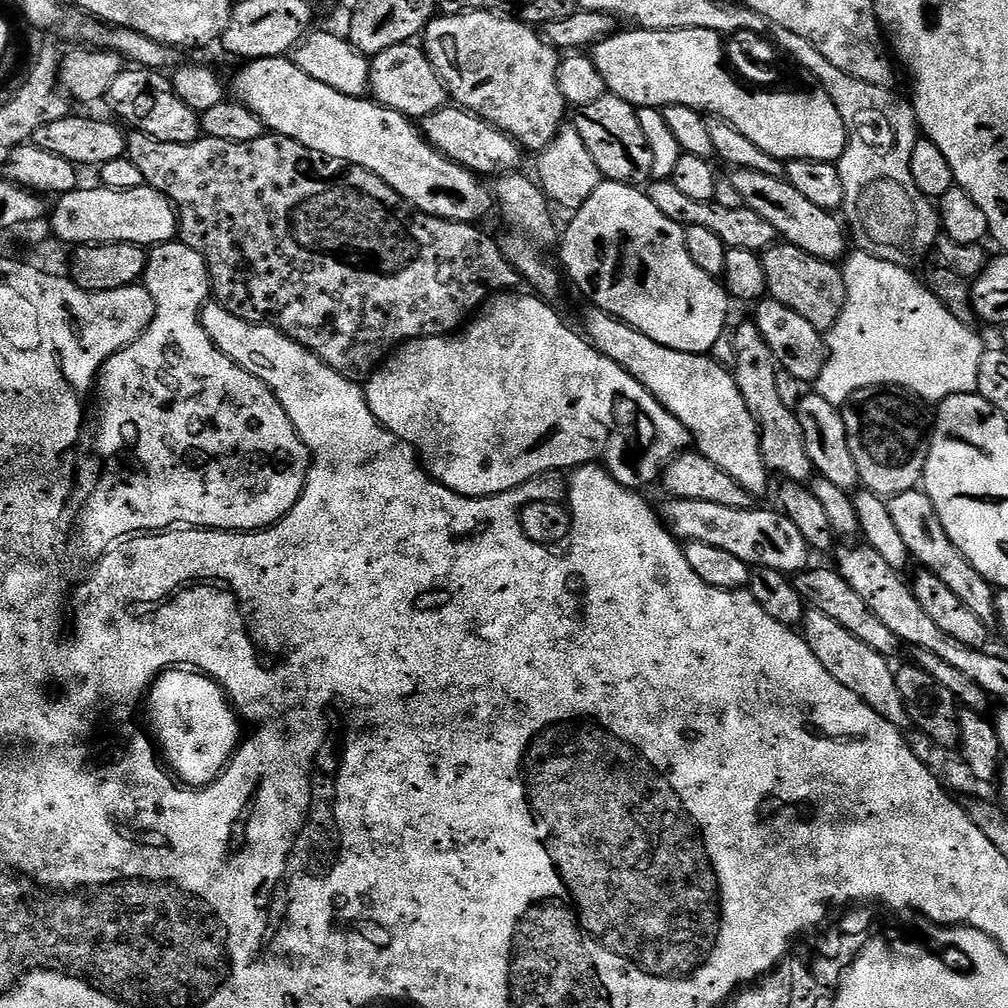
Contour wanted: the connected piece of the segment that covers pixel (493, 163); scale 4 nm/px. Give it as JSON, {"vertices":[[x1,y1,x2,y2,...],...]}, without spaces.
{"vertices":[[445,106,434,110,434,114,423,117,422,135,447,160,461,164,462,167,469,168,471,172,484,178,488,178,487,176,496,178,515,172,521,167,522,149,512,137,498,130,480,116,475,116,474,113,459,106]]}

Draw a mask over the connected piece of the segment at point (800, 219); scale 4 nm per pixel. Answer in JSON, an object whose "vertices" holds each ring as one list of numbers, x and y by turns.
{"vertices":[[749,168,735,169,730,178,742,197,744,207,754,210,754,214,761,218,766,218,766,222,774,226,777,237,806,250,806,254,814,254,833,262,839,261,849,251,850,236,845,221,837,213,822,210,822,206,814,206,814,202,809,202,799,190,794,190,787,179,758,174,758,170]]}

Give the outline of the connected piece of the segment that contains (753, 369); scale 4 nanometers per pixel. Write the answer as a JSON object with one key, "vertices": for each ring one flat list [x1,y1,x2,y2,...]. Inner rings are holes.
{"vertices":[[755,322,737,326,732,336,732,360,736,363,734,375,738,390,760,428,760,449,769,473,776,475,777,472,784,480,811,481,814,469,810,454,806,454,806,438,802,434,802,426,795,411,782,403,782,397,778,394,780,368,774,358,774,350,766,346,766,338,762,338]]}

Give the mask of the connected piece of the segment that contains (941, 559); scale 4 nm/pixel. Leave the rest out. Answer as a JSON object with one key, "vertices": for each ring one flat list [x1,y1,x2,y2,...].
{"vertices":[[923,490,903,492,888,500,890,515,894,517,895,524,902,530,902,542,906,542,909,557,916,560,927,571,933,572,954,595,962,601,973,614,985,622,996,620,996,594,997,589,974,566,965,556,960,553,958,546,950,542,950,534,946,534,946,526,942,526,942,518,938,518,938,510,934,510,934,502]]}

